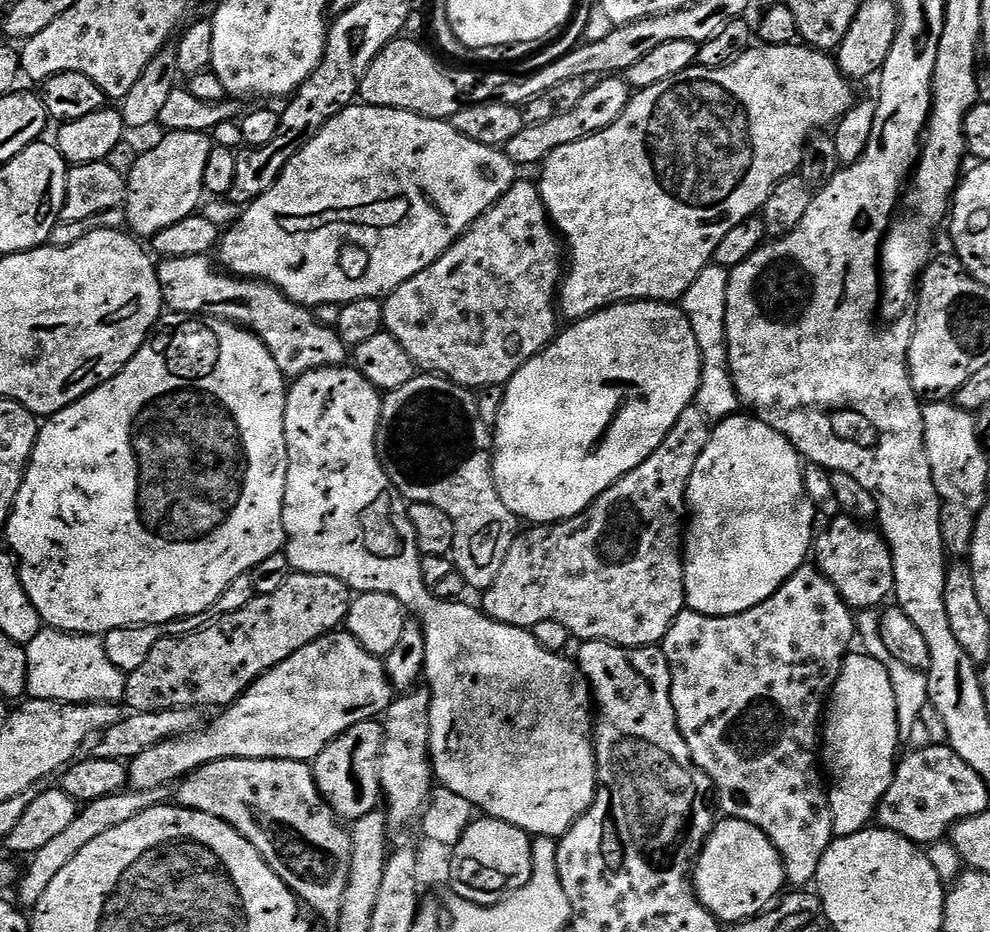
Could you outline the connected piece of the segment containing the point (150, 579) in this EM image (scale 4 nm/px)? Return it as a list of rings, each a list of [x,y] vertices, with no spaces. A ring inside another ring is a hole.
[[[231,322],[188,323],[192,324],[176,324],[173,328],[164,329],[161,327],[155,334],[149,335],[143,346],[128,359],[128,363],[124,365],[124,369],[119,374],[111,380],[104,381],[94,391],[86,393],[80,400],[75,400],[60,412],[47,417],[40,424],[40,433],[32,451],[32,458],[24,470],[24,480],[20,483],[12,512],[8,515],[6,535],[8,535],[9,544],[7,547],[18,565],[20,584],[41,621],[49,628],[56,628],[59,632],[77,632],[83,636],[100,636],[110,630],[133,628],[136,624],[168,624],[172,620],[181,620],[187,616],[204,616],[214,606],[214,602],[218,602],[218,598],[227,590],[230,582],[234,582],[234,578],[251,573],[252,569],[258,566],[258,562],[264,562],[266,558],[277,555],[284,547],[284,495],[286,494],[286,470],[288,469],[286,434],[284,433],[284,411],[288,401],[286,378],[278,370],[278,362],[274,362],[271,350],[247,328]]]

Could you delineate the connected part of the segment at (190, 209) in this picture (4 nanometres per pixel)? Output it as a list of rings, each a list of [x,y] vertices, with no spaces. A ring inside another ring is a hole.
[[[167,131],[164,136],[156,146],[139,155],[126,176],[126,224],[142,240],[151,239],[167,226],[193,215],[204,196],[206,161],[214,147],[211,137],[194,131]]]

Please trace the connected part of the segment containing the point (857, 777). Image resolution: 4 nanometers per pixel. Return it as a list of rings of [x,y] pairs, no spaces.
[[[859,655],[845,656],[822,717],[822,764],[826,769],[827,783],[830,785],[827,793],[832,815],[832,831],[837,837],[861,832],[863,828],[873,823],[876,810],[880,807],[880,799],[886,794],[892,781],[892,773],[896,771],[898,763],[896,747],[902,744],[890,674],[886,674],[886,666],[882,666],[882,662],[878,662],[873,656]]]

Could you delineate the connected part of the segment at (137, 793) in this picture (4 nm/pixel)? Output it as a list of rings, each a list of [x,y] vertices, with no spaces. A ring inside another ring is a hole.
[[[165,787],[152,790],[121,790],[106,798],[87,801],[77,811],[74,822],[70,822],[70,826],[66,826],[66,830],[62,830],[62,834],[57,834],[48,845],[42,846],[42,850],[31,853],[29,860],[32,861],[29,862],[25,872],[23,869],[18,880],[18,889],[20,888],[19,907],[24,910],[35,908],[42,898],[42,894],[46,894],[46,886],[50,886],[54,874],[62,871],[62,866],[66,866],[66,862],[70,862],[70,858],[74,858],[74,854],[78,854],[78,850],[82,850],[82,846],[90,846],[90,842],[94,842],[94,838],[106,834],[106,830],[112,830],[123,820],[129,820],[131,816],[137,816],[165,803],[169,796],[169,789]]]

